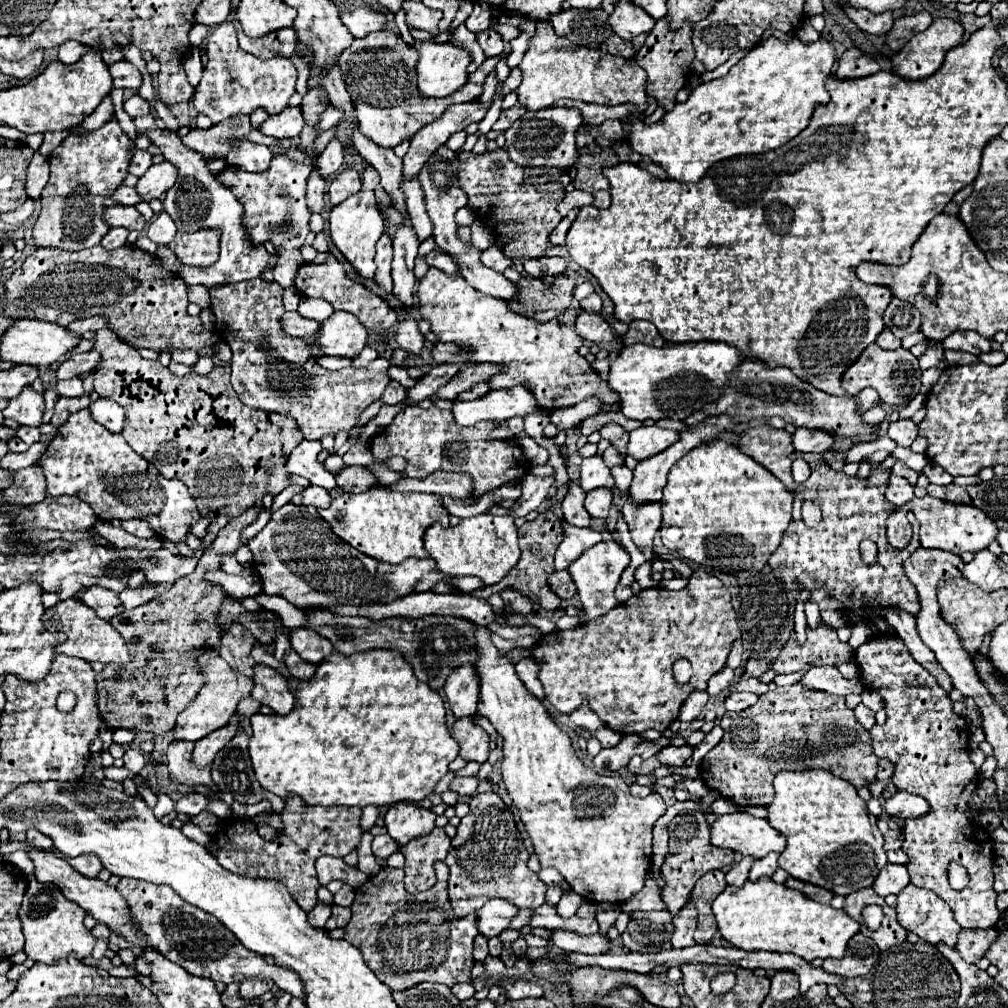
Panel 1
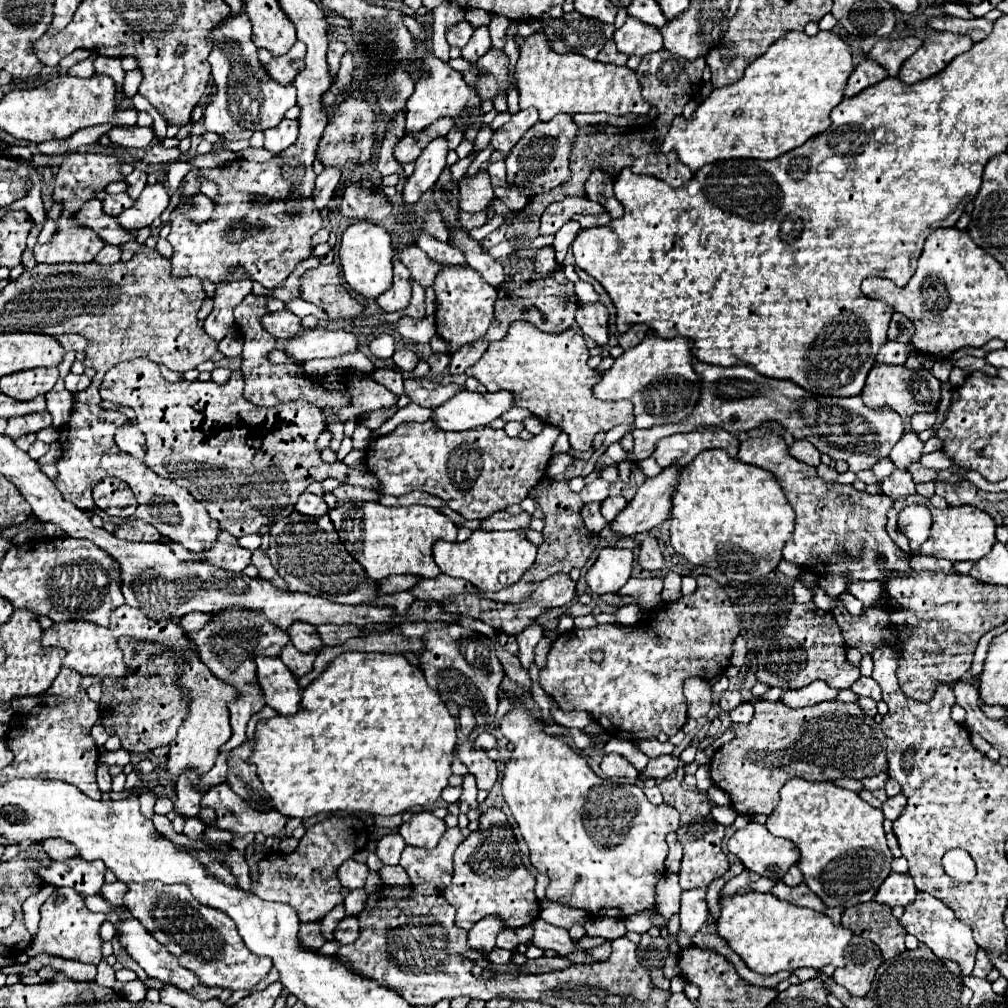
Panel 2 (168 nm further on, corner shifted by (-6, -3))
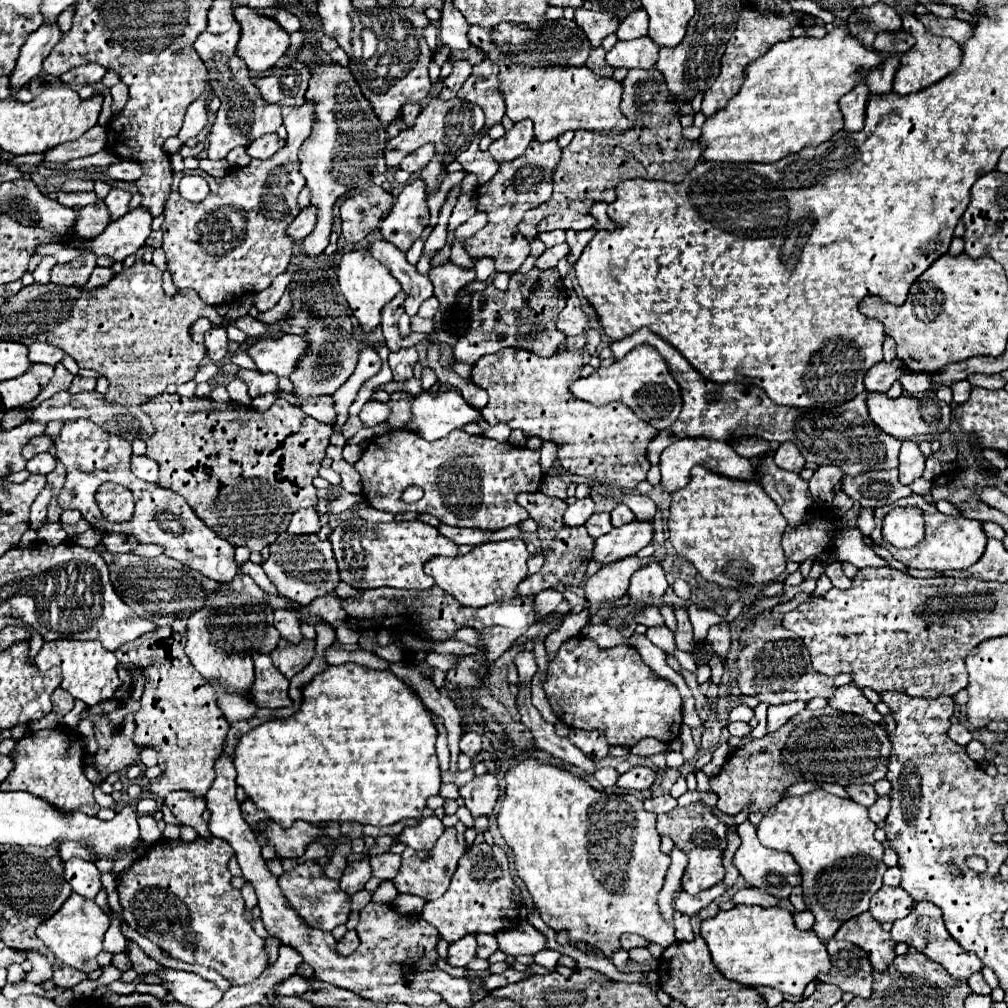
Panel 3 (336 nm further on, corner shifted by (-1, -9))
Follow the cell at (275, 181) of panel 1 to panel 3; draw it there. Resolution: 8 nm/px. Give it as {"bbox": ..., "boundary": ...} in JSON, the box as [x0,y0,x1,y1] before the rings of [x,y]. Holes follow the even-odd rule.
{"bbox":[162,100,316,306],"boundary":[[[304,100],[304,104],[300,104],[300,106],[282,108],[282,120],[284,120],[284,126],[288,130],[286,146],[264,162],[252,160],[248,166],[232,168],[224,178],[214,178],[200,168],[198,170],[174,172],[172,192],[170,192],[170,198],[168,198],[166,208],[164,208],[166,220],[162,224],[162,232],[164,232],[162,250],[166,252],[166,260],[168,260],[168,266],[172,272],[172,280],[174,280],[174,286],[178,290],[192,288],[198,292],[198,296],[206,304],[218,306],[218,304],[234,302],[236,298],[240,298],[246,292],[258,294],[258,292],[266,290],[272,284],[272,280],[280,272],[286,270],[288,262],[294,256],[294,248],[296,248],[296,242],[288,236],[286,230],[288,230],[290,222],[300,212],[298,194],[306,184],[304,176],[300,174],[298,150],[300,150],[302,142],[312,132],[314,110],[316,110],[316,102],[310,102],[310,100]],[[184,174],[198,174],[198,176],[204,176],[204,180],[208,182],[210,192],[202,202],[188,202],[188,200],[182,200],[182,196],[178,194],[178,182]]]}

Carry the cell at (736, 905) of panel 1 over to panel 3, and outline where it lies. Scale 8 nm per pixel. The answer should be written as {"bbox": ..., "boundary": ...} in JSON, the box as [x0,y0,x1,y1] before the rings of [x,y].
{"bbox":[700,904,832,996],"boundary":[[[738,904],[730,910],[718,912],[714,918],[702,920],[700,936],[706,940],[712,960],[716,968],[728,978],[744,986],[770,986],[780,992],[802,996],[808,982],[816,980],[820,972],[828,972],[832,968],[830,956],[826,946],[818,940],[814,930],[798,930],[790,912],[780,908],[760,908],[760,906],[746,906]]]}

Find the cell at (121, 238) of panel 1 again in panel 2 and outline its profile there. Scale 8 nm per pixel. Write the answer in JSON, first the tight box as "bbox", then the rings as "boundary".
{"bbox":[95,244,121,264],"boundary":[[[107,244],[107,246],[97,254],[95,262],[99,262],[99,264],[115,264],[115,262],[119,262],[119,258],[121,258],[119,246],[109,246],[109,244]]]}

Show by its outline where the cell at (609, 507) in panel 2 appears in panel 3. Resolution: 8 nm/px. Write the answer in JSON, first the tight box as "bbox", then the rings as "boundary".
{"bbox":[610,504,634,526],"boundary":[[[618,504],[618,506],[610,512],[610,516],[612,516],[612,524],[614,524],[614,526],[620,526],[620,524],[626,524],[628,520],[634,520],[632,510],[630,510],[628,506],[624,506],[624,504]]]}

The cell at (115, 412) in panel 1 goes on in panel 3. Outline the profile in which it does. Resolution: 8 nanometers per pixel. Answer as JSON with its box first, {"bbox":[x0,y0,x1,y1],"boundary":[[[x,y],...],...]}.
{"bbox":[130,454,158,482],"boundary":[[[132,454],[130,458],[130,470],[146,482],[158,482],[158,464],[152,462],[148,456],[136,456]]]}

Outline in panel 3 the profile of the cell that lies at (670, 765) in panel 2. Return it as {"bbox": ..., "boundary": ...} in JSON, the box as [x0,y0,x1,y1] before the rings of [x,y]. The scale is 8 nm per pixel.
{"bbox":[618,766,656,790],"boundary":[[[632,766],[626,774],[620,776],[618,786],[626,790],[644,790],[656,782],[656,772],[646,766]]]}

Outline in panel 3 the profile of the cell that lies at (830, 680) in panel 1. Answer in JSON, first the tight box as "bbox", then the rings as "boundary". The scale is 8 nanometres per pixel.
{"bbox":[768,702,806,730],"boundary":[[[790,702],[790,704],[778,704],[778,706],[768,706],[768,730],[778,730],[784,726],[792,716],[802,712],[806,708],[806,702]]]}

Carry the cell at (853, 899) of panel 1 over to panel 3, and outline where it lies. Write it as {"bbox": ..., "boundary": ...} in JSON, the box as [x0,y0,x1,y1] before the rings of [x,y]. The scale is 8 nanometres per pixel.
{"bbox":[834,912,896,970],"boundary":[[[868,912],[842,924],[838,928],[838,932],[834,934],[834,938],[848,940],[848,942],[864,948],[874,970],[888,968],[892,964],[892,960],[896,958],[896,954],[894,954],[896,942],[890,938],[888,932],[882,930],[880,922],[876,922]]]}

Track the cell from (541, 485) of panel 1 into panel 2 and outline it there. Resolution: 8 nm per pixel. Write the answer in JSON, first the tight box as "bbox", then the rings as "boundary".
{"bbox":[479,512,531,530],"boundary":[[[495,512],[489,518],[485,518],[479,528],[481,530],[525,530],[531,522],[531,516],[527,512],[521,512],[519,516],[513,516],[509,512]]]}

